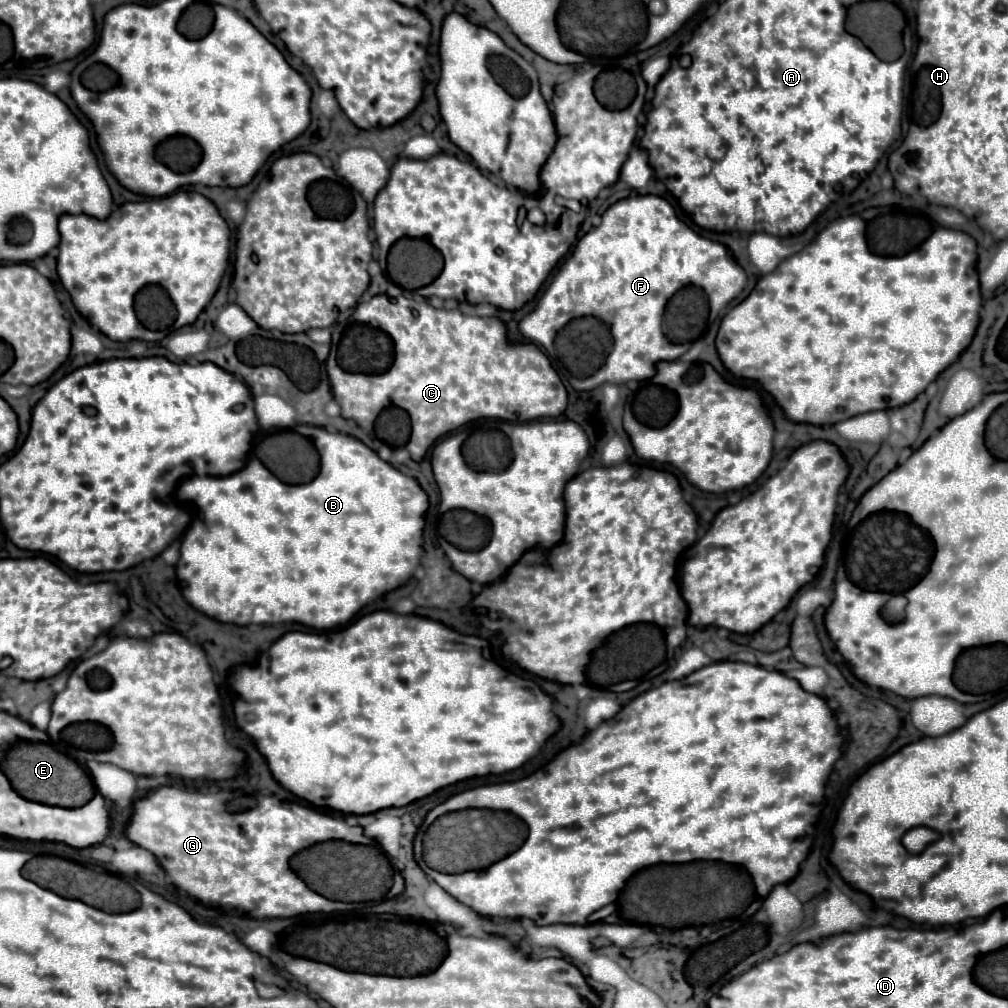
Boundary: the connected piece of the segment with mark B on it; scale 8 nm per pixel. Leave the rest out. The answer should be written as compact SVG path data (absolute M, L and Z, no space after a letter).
M297 426L297 430L303 430L303 434L307 434L313 440L313 444L315 444L315 448L317 448L317 452L321 456L321 470L319 470L317 476L315 476L315 466L319 466L319 462L315 462L315 450L311 450L311 440L305 438L305 436L301 436L301 434L297 434L295 430L285 430L285 434L279 432L279 434L267 434L267 436L263 436L253 446L255 457L250 457L247 464L245 464L245 468L241 468L239 472L223 476L223 478L215 478L215 476L191 476L191 478L185 478L177 486L177 490L173 492L173 498L187 500L187 504L191 508L191 524L183 532L181 548L179 548L179 560L175 564L177 578L183 584L183 596L185 596L185 600L195 610L211 616L213 620L227 622L227 624L237 624L237 626L275 624L275 622L301 622L305 626L319 628L319 630L321 628L335 628L335 626L341 626L341 624L349 622L353 618L353 614L357 610L361 610L369 600L375 600L375 598L383 596L385 592L395 590L397 586L401 586L407 578L411 578L413 570L419 566L421 536L423 536L423 526L425 526L423 514L429 508L427 494L421 490L421 486L413 478L403 476L399 470L395 470L387 462L383 462L363 442L359 442L359 440L347 436L347 434L331 434L331 432L327 432L323 428L315 428L315 426Z

